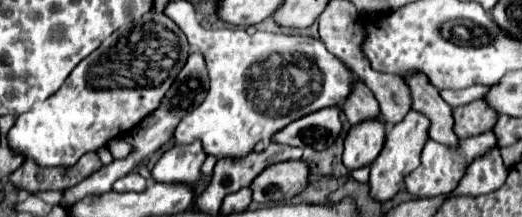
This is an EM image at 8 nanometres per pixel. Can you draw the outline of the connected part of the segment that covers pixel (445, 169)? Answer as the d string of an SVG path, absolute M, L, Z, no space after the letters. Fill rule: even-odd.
M493 130L485 132L485 134L479 134L479 136L473 136L473 138L465 138L465 140L459 140L457 146L445 146L445 144L439 144L439 142L433 142L433 140L427 140L425 142L425 148L421 152L421 166L417 170L413 170L407 178L405 178L405 188L413 194L413 196L421 196L421 198L431 198L431 196L441 196L441 194L449 194L453 192L467 166L475 160L475 158L481 158L485 156L487 152L491 152L493 148L497 146L497 138L493 134Z

